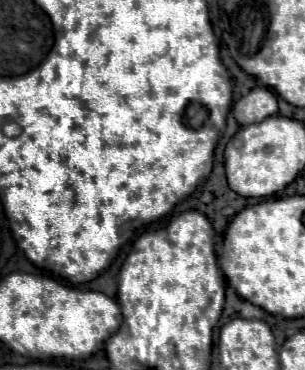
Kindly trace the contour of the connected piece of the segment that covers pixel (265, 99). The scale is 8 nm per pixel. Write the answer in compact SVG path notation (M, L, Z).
M265 86L253 88L247 96L237 100L233 106L233 116L241 126L255 124L273 114L277 114L277 98Z

